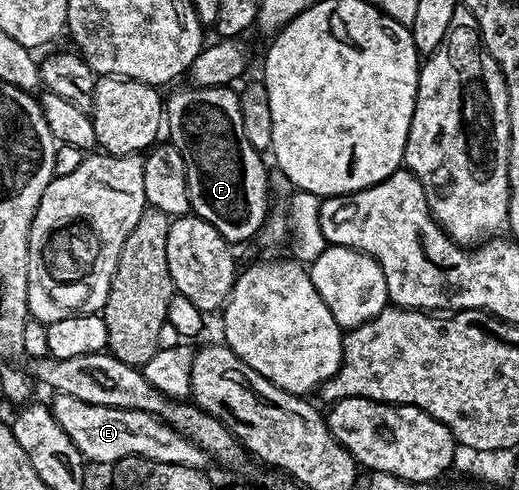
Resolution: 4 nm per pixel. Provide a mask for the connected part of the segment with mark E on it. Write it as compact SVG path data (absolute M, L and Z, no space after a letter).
M55 393L53 399L55 402L49 405L51 413L88 462L100 461L110 466L126 457L144 457L157 463L173 463L201 470L208 468L209 454L204 449L151 413L81 403L81 399L73 399L73 395L64 393Z

